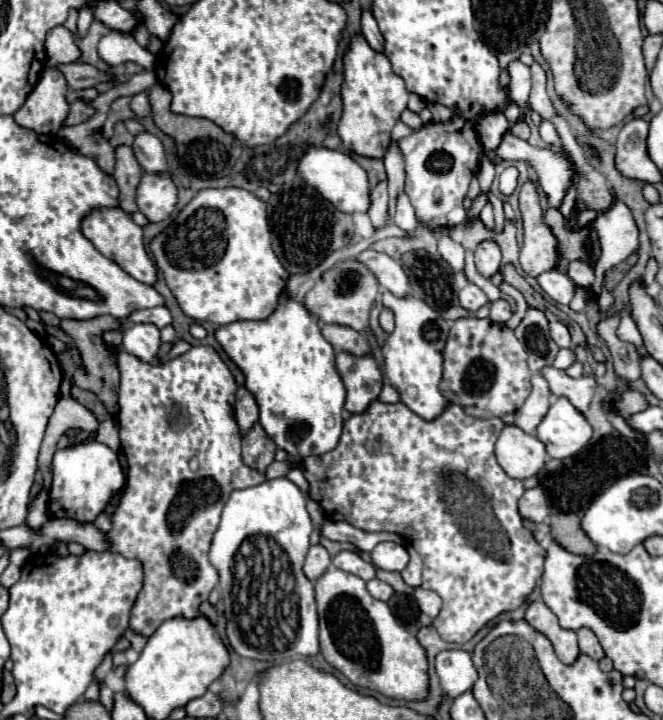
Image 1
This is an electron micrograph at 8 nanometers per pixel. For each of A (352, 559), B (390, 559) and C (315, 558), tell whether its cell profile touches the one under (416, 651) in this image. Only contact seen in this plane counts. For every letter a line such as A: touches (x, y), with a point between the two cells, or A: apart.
A: touches (351, 573)
B: apart
C: touches (321, 575)

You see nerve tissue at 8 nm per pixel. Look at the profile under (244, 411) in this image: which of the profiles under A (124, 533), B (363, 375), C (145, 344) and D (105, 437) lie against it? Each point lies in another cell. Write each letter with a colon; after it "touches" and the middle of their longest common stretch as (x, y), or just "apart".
A: touches (234, 413)
B: apart
C: apart
D: apart

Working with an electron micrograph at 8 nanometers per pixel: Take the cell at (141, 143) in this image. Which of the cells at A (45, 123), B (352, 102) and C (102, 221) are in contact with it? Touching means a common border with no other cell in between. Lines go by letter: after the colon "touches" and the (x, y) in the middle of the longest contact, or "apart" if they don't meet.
A: apart
B: apart
C: apart

